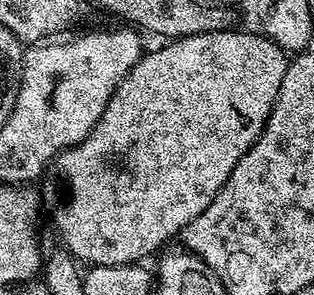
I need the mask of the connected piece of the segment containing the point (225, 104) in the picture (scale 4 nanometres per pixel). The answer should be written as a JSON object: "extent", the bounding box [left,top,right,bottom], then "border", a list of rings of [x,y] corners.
{"extent":[54,30,289,266],"border":[[[225,30],[223,32],[203,32],[197,36],[182,36],[179,40],[173,40],[165,43],[165,48],[160,48],[157,52],[145,51],[141,55],[138,63],[122,78],[122,82],[114,90],[106,110],[98,118],[96,125],[83,137],[81,144],[76,144],[73,148],[68,148],[55,157],[54,165],[58,171],[64,175],[64,180],[68,183],[68,201],[64,204],[64,212],[56,216],[56,228],[60,231],[63,247],[77,261],[85,265],[95,266],[118,266],[119,264],[135,264],[143,261],[143,256],[148,256],[151,252],[159,253],[167,240],[172,240],[183,233],[184,228],[210,202],[220,193],[222,186],[230,178],[234,166],[250,150],[250,146],[262,134],[266,122],[272,113],[272,107],[276,105],[276,99],[282,86],[282,78],[288,69],[289,57],[284,49],[279,48],[274,41],[259,31],[253,32],[236,32],[237,30]]]}

